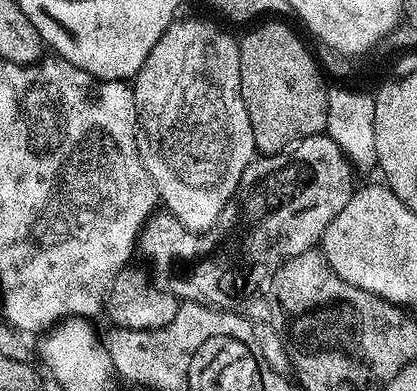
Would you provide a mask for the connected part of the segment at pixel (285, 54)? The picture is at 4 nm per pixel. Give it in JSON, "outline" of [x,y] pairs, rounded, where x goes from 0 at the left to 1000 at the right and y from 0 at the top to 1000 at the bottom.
{"outline":[[[640,49],[628,59],[633,64],[614,61],[609,69],[614,74],[602,74],[595,79],[585,95],[576,92],[571,97],[573,107],[573,159],[578,161],[578,253],[588,263],[588,284],[597,284],[597,315],[607,325],[607,355],[612,358],[612,379],[624,394],[647,396],[647,394],[676,394],[681,389],[686,371],[691,376],[705,373],[719,361],[729,361],[736,350],[748,350],[763,340],[777,338],[784,325],[784,230],[787,220],[775,217],[775,202],[779,202],[777,189],[770,184],[770,169],[760,153],[758,138],[746,136],[736,128],[736,115],[695,74],[688,64],[676,64],[676,51],[669,49]]]}

